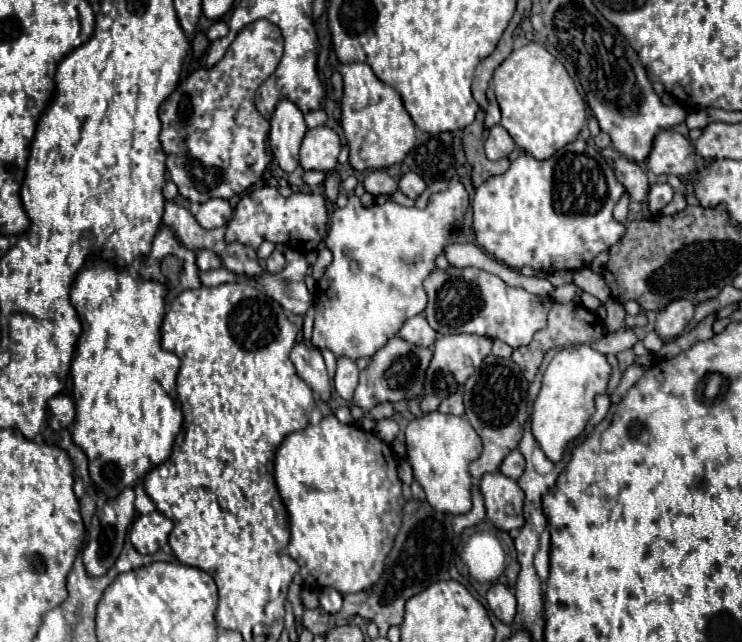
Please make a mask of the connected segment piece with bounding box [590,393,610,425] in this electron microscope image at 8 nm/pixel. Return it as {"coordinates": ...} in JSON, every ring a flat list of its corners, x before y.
{"coordinates":[[608,393,598,395,598,397,596,397,596,411,594,411,590,423,592,423,592,425,598,425,598,423,604,419,604,415,608,413,608,407,610,407,610,395,608,395]]}

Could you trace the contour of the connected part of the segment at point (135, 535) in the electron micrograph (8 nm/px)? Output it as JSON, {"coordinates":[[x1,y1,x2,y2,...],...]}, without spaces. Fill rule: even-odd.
{"coordinates":[[154,511,150,515,138,515,130,529,130,541,138,553,154,553,168,543,172,527,174,523,160,511]]}

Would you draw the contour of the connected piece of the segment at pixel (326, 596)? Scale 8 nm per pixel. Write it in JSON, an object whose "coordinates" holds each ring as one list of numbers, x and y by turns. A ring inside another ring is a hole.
{"coordinates":[[324,587,320,591,320,605,322,605,322,609,326,609,328,613,334,615,342,607,342,593,338,593,332,587]]}

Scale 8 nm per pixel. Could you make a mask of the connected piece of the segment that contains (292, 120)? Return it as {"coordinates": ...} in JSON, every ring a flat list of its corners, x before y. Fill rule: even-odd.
{"coordinates":[[282,97,270,119,270,147,286,173,292,173,298,165,298,149,306,131,304,113,288,97]]}

